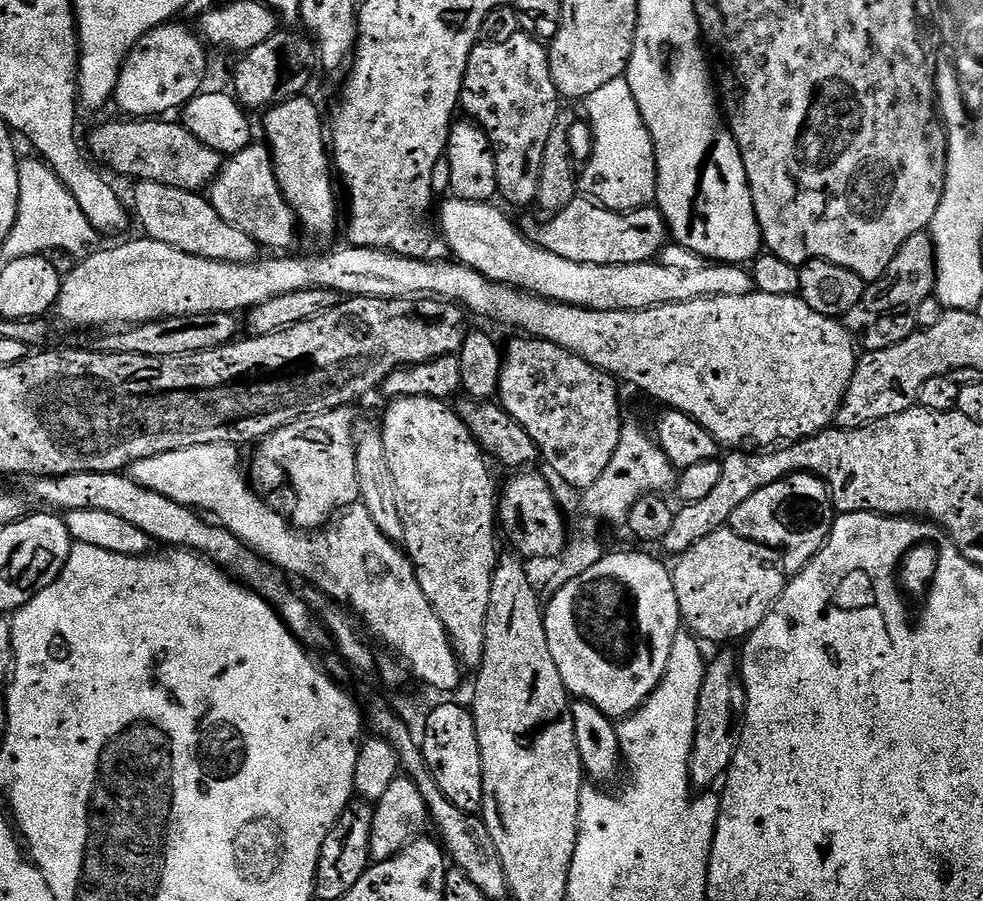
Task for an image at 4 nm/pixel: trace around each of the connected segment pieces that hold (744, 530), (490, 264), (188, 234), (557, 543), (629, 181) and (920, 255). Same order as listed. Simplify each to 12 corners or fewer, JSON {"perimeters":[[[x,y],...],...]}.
{"perimeters":[[[793,474],[746,498],[730,527],[803,570],[832,529],[824,481]],[[448,198],[453,257],[556,304],[637,312],[745,296],[743,267],[566,262],[492,202]],[[139,181],[130,208],[147,239],[223,264],[257,244],[201,193]],[[536,470],[498,496],[498,528],[521,557],[557,557],[564,516]],[[627,79],[586,101],[596,141],[578,188],[612,212],[645,207],[652,139]],[[906,238],[842,323],[877,352],[917,331],[936,246]]]}

